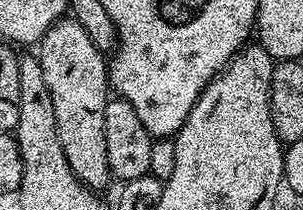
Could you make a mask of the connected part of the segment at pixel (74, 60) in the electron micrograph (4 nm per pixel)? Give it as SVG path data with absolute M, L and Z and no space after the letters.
M72 16L59 19L41 37L39 49L41 51L36 51L35 57L43 68L43 77L51 91L51 104L55 107L55 128L59 128L59 144L63 144L63 156L67 156L71 170L83 185L94 192L104 191L104 186L111 182L111 171L107 164L107 136L103 132L103 112L107 112L111 97L106 55L92 43L86 29Z

